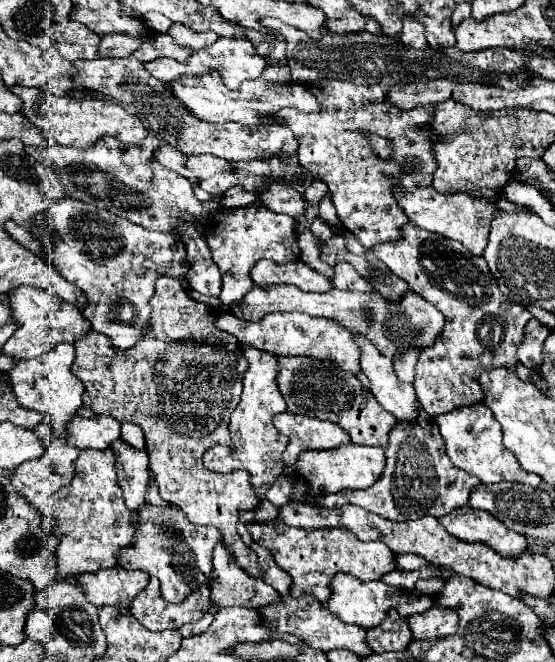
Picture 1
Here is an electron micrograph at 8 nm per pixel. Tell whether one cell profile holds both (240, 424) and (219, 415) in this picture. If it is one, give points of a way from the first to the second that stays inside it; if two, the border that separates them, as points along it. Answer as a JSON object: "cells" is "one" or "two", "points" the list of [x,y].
{"cells":"two","points":[[242,382],[243,392],[240,402],[238,402],[238,406],[232,412],[229,425],[233,447],[217,445],[211,447],[206,453]]}

